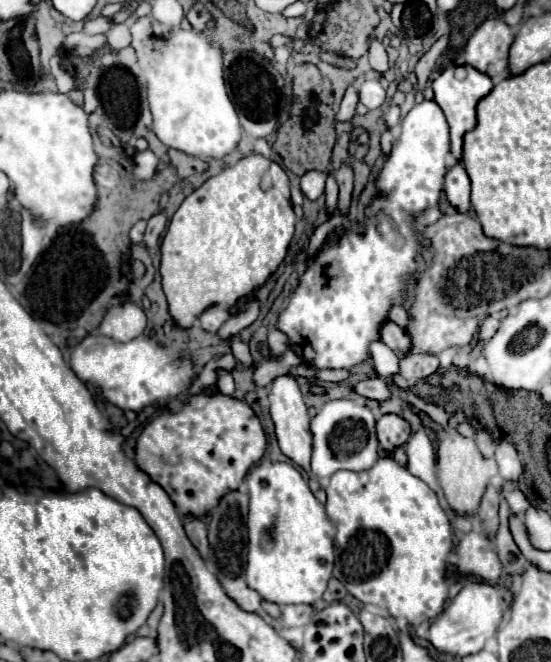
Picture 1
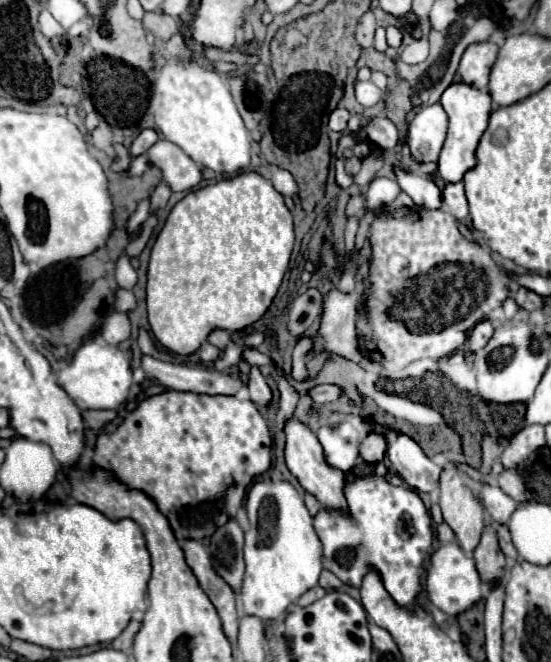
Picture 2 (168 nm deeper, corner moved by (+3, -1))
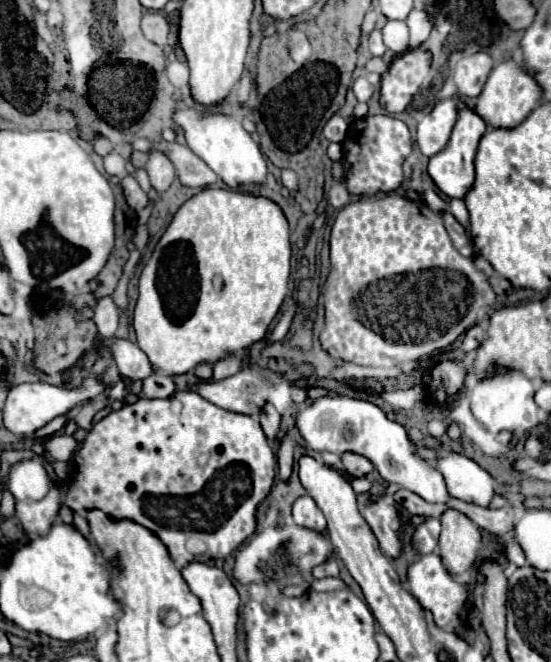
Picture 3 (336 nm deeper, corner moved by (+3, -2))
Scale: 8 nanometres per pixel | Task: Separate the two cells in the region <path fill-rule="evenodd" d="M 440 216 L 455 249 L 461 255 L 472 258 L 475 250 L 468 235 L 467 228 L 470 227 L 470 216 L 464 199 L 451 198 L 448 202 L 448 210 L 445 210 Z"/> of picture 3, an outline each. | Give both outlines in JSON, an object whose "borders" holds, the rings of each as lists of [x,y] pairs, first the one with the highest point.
{"borders":[[[[451,198],[448,202],[448,213],[451,213],[463,225],[463,228],[470,227],[470,216],[464,199]]],[[[445,210],[440,216],[442,217],[443,224],[445,224],[447,228],[447,233],[449,233],[449,237],[455,249],[457,249],[461,255],[472,258],[475,250],[470,236],[468,235],[468,230],[463,228],[463,225],[461,225],[451,213],[448,213],[448,210]]]]}

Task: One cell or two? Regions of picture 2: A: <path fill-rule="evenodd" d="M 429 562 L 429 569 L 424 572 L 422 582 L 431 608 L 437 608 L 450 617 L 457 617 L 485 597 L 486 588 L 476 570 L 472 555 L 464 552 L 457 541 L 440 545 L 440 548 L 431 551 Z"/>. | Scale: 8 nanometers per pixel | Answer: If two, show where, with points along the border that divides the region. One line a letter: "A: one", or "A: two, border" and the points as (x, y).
A: one

